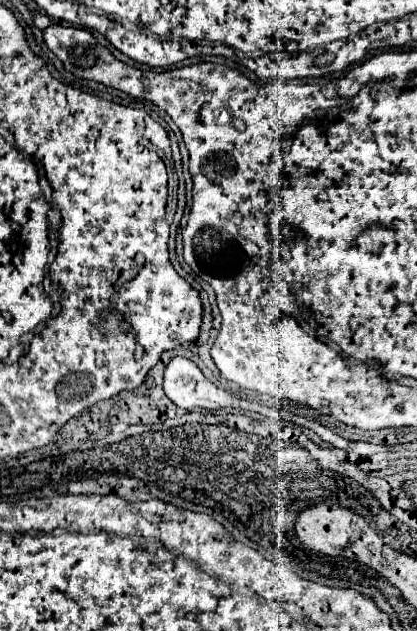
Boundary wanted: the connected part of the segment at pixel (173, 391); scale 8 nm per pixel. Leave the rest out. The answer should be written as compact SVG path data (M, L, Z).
M175 357L165 369L165 383L163 389L167 397L181 409L209 409L217 411L223 407L241 407L247 409L247 401L241 401L223 389L217 389L211 381L205 379L201 369L185 359Z

